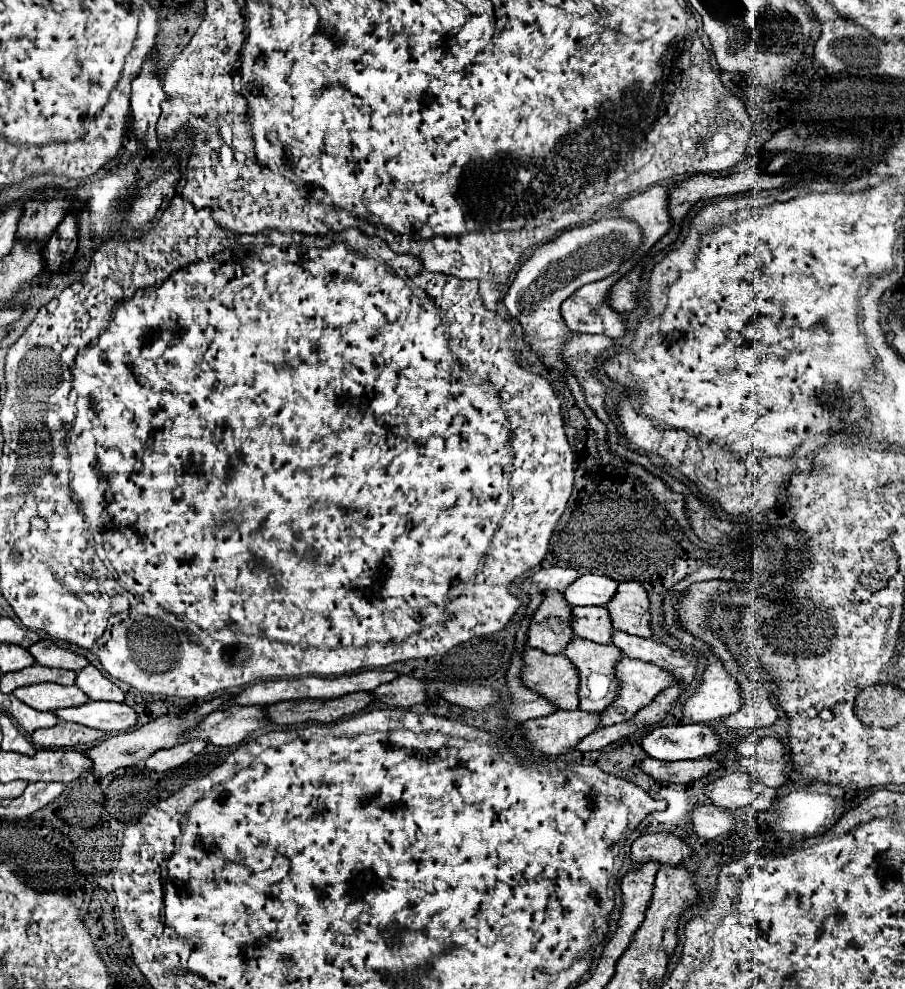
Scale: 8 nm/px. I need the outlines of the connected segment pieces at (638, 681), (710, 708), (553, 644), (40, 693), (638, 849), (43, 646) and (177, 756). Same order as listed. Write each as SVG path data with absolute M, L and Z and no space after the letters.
M623 657L619 663L617 663L617 677L621 679L621 689L619 689L619 697L617 697L617 703L609 705L609 709L605 709L601 713L601 723L603 725L617 725L617 723L623 723L623 721L629 721L629 717L635 717L637 711L641 711L643 707L647 707L659 693L663 693L665 689L669 689L675 681L675 677L661 669L659 665L655 663L649 663L649 661L641 661L641 659L633 659L633 657Z
M705 645L697 649L705 653L709 665L705 669L703 685L683 705L685 717L689 717L691 723L709 723L737 713L743 707L743 693L739 683L725 671L715 653L705 649Z
M549 591L545 593L545 601L533 615L529 627L529 647L543 649L545 653L561 653L567 649L571 641L573 641L573 609L569 607L561 591Z
M37 683L37 685L19 687L13 691L13 695L37 711L55 711L61 707L77 707L77 705L83 705L85 701L89 701L85 697L85 693L81 693L75 685L65 687L59 683Z
M645 833L631 845L633 863L655 859L659 863L675 865L681 859L687 859L691 853L693 849L675 833Z
M41 639L29 647L29 653L33 659L43 667L59 667L59 669L73 669L79 671L89 665L89 661L83 655L77 655L69 649L63 649L55 645L49 639Z
M193 739L193 741L185 741L177 747L171 747L171 749L161 749L157 753L153 753L145 765L147 769L153 769L153 771L169 771L169 769L175 769L179 767L181 763L189 761L191 757L195 757L199 751L203 751L209 743L207 741L199 741L199 739Z

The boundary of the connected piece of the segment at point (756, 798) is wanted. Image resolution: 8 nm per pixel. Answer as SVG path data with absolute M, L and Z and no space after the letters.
M735 771L735 773L729 773L717 781L713 781L709 787L707 787L707 797L719 805L719 807L725 807L725 809L745 809L749 805L755 807L755 811L769 811L773 809L775 801L777 801L777 789L771 789L771 787L765 787L761 783L757 783L749 773L745 771Z

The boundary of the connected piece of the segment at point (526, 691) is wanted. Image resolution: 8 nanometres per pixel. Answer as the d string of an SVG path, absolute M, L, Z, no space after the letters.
M509 681L509 691L513 695L513 701L507 709L507 715L515 721L529 721L535 717L547 717L551 713L557 713L557 705L553 701L547 701L543 695L531 691L529 687L525 687L525 683L521 681Z

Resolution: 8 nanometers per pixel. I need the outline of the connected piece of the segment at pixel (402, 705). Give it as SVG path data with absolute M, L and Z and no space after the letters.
M399 675L389 685L379 685L379 689L373 691L371 695L375 697L375 701L385 703L389 707L399 707L399 709L409 709L413 705L421 705L429 701L425 683L409 675Z

